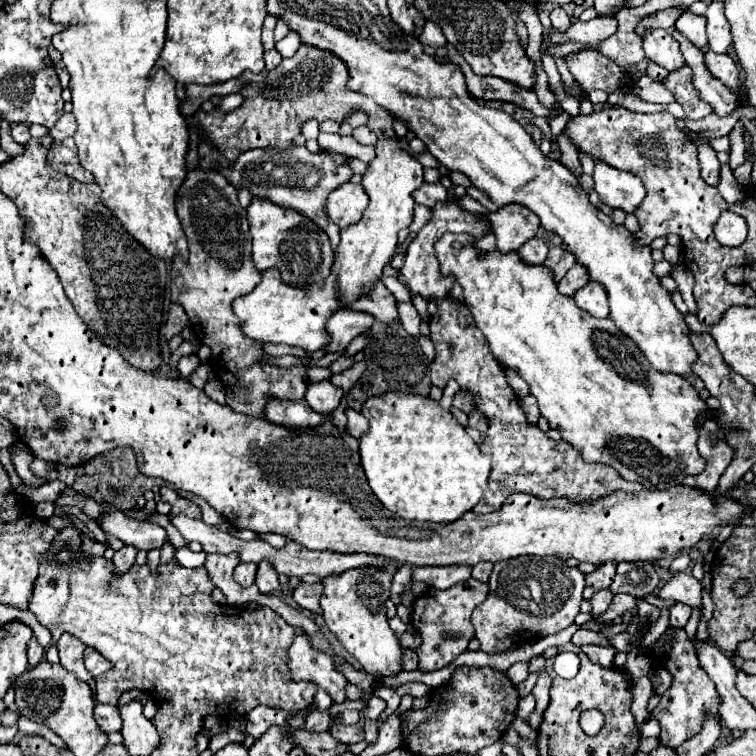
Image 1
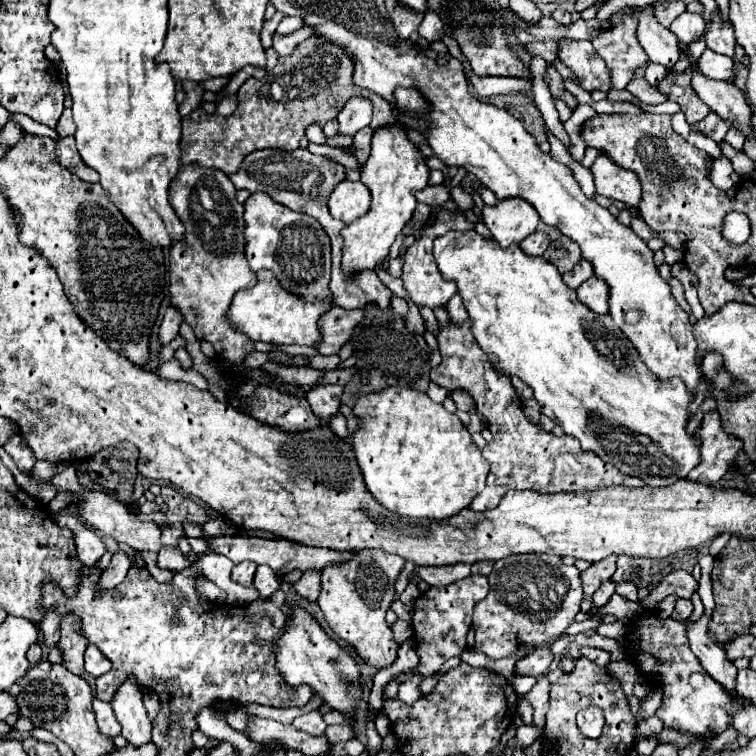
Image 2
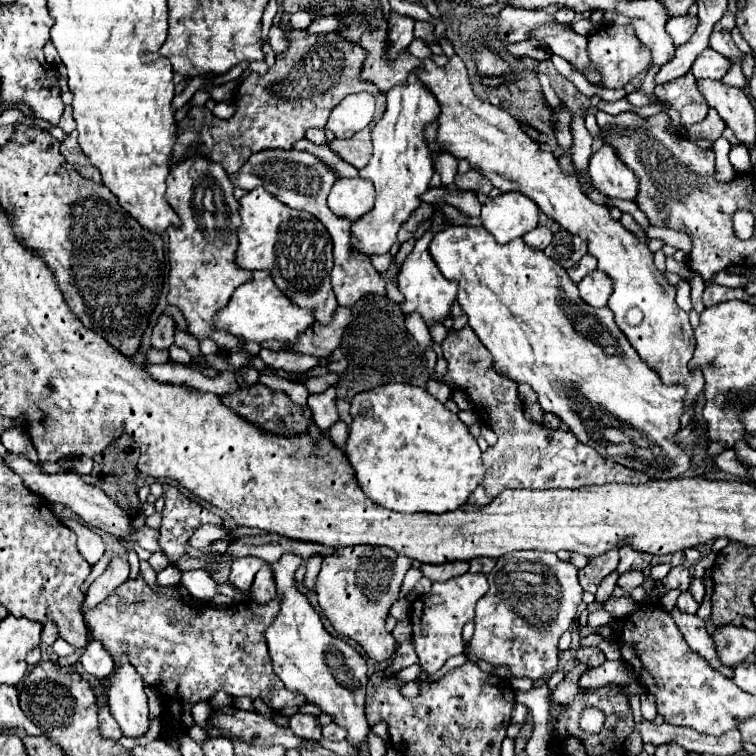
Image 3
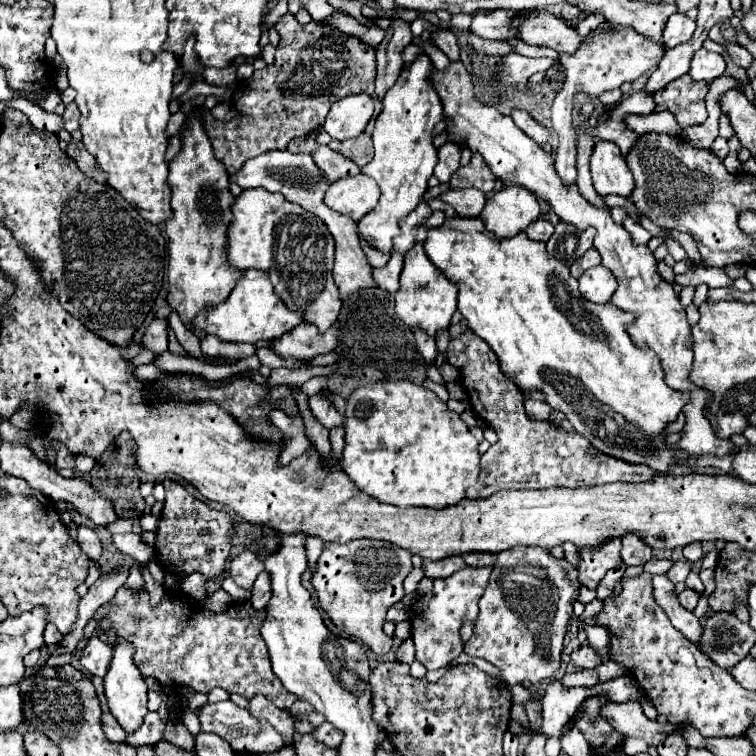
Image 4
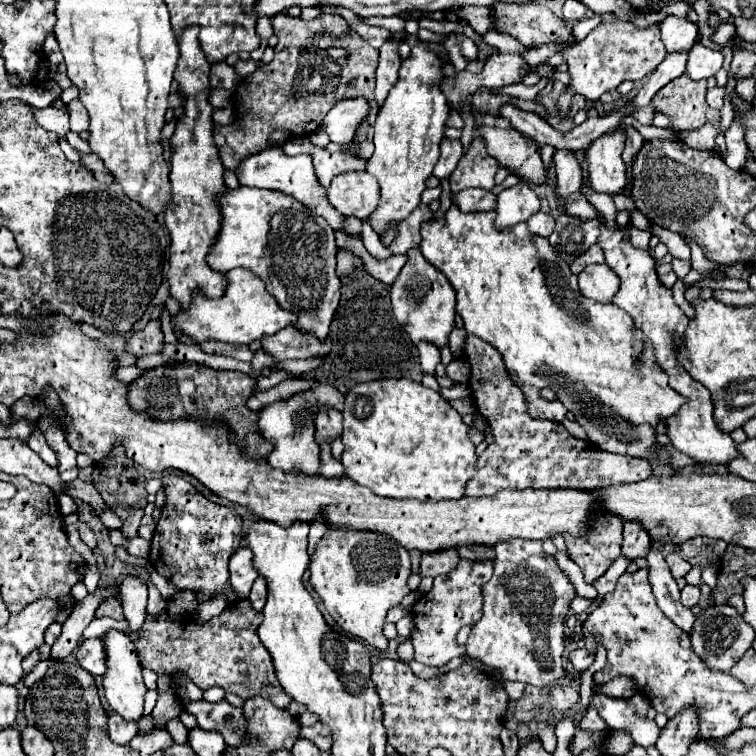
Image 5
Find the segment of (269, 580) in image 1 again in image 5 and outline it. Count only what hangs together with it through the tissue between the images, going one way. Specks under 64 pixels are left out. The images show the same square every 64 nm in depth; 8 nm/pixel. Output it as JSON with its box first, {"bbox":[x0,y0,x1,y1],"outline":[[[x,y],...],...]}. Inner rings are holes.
{"bbox":[248,576,266,612],"outline":[[[262,576],[256,578],[256,582],[254,582],[252,590],[250,590],[248,600],[252,602],[252,608],[254,608],[256,612],[260,612],[260,610],[264,608],[264,602],[266,602],[266,582],[264,582]]]}

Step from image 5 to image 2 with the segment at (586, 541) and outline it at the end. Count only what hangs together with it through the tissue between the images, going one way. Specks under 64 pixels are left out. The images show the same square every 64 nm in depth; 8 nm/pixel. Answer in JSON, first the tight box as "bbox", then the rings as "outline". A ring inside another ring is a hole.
{"bbox":[580,556,616,598],"outline":[[[608,556],[608,558],[600,560],[600,562],[594,562],[588,570],[584,570],[580,574],[584,596],[590,598],[600,588],[602,582],[606,582],[608,578],[612,578],[614,570],[616,570],[616,556]]]}

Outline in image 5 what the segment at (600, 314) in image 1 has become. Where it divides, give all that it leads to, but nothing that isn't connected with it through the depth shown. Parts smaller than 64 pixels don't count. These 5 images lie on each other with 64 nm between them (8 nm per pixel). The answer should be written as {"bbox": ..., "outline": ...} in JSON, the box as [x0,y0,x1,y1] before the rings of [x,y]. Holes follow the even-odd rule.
{"bbox":[578,264,618,304],"outline":[[[590,264],[578,274],[578,286],[582,296],[604,304],[610,302],[614,292],[618,290],[618,280],[608,264]]]}

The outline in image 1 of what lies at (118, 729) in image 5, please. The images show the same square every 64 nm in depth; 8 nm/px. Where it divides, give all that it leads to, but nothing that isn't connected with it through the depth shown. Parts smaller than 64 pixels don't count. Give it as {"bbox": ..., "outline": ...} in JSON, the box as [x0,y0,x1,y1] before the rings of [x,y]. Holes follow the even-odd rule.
{"bbox":[94,704,120,734],"outline":[[[96,704],[96,706],[94,706],[94,718],[96,718],[98,726],[100,726],[106,734],[120,732],[120,714],[118,714],[118,708],[116,708],[116,706]]]}

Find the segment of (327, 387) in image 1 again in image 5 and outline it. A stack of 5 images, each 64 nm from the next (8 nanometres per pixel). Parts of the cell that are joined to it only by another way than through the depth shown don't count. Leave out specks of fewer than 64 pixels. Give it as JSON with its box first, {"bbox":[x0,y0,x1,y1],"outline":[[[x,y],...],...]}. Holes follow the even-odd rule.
{"bbox":[316,408,342,444],"outline":[[[322,408],[316,416],[316,442],[318,444],[330,444],[334,438],[338,438],[342,432],[342,412],[334,408]]]}

